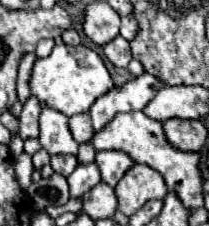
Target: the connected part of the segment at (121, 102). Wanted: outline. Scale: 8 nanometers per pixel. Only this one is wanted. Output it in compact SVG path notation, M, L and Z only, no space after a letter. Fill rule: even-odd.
M143 73L119 87L113 87L103 97L99 97L89 109L93 129L101 131L105 123L111 121L121 111L143 109L159 89L161 89L161 81L149 73Z

